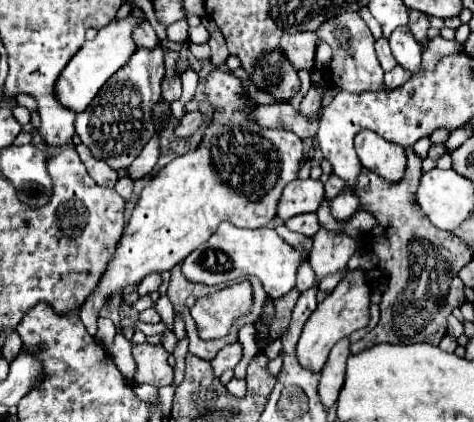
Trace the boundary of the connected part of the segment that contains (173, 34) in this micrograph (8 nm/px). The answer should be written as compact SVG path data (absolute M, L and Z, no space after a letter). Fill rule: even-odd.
M181 19L181 21L177 21L175 25L169 25L169 27L167 27L167 39L169 39L169 41L183 43L185 37L187 37L187 31L189 31L187 19Z

